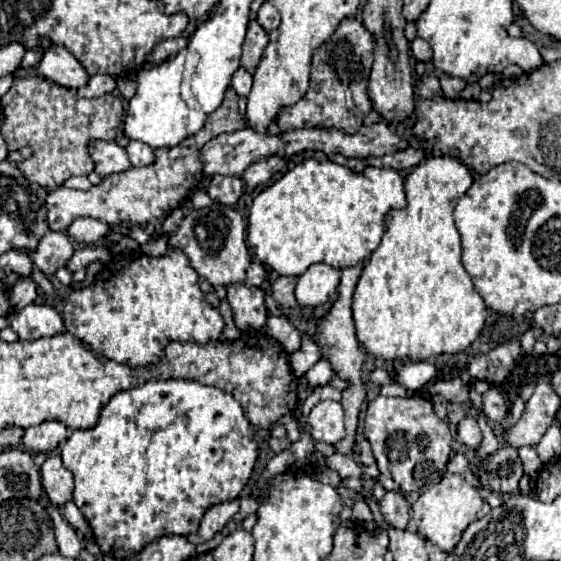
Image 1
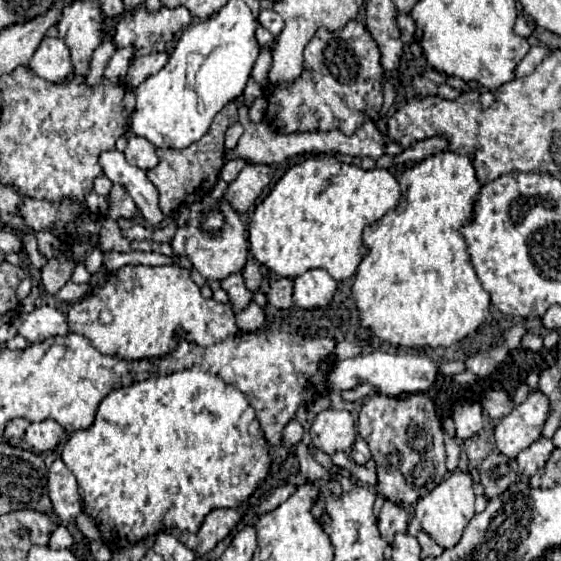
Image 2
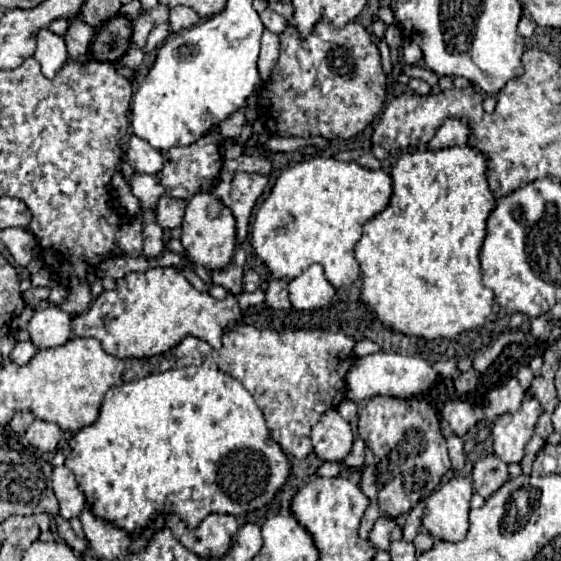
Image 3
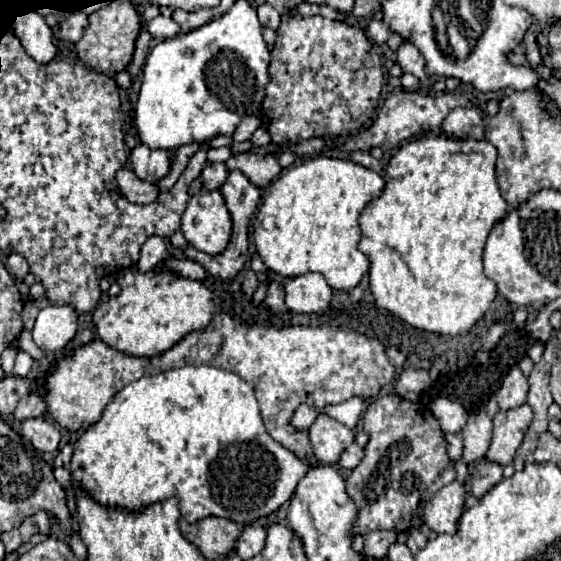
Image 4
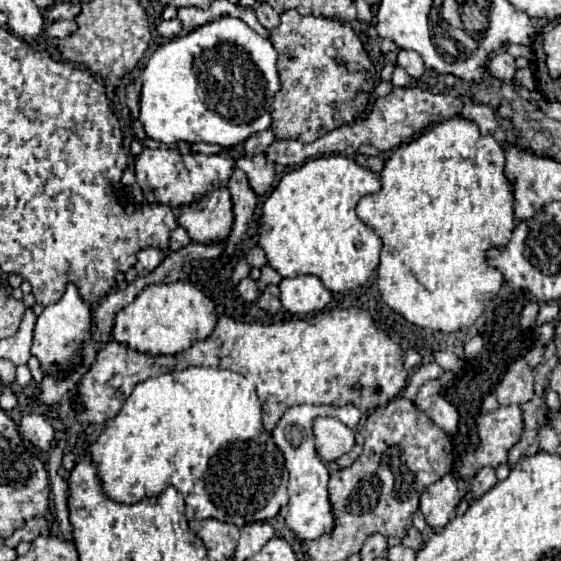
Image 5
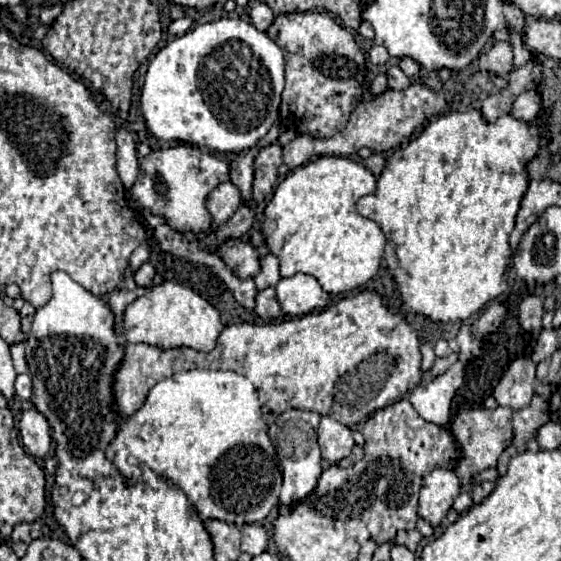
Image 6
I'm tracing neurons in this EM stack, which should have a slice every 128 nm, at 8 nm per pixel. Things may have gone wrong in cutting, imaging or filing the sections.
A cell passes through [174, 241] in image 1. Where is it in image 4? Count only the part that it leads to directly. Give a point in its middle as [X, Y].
[208, 229]

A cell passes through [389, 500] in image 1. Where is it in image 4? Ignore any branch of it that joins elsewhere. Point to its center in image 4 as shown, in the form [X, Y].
[377, 543]

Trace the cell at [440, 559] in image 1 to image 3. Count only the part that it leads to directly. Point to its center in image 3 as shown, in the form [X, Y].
[423, 543]

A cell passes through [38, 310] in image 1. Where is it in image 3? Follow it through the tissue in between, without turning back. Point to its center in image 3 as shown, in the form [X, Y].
[51, 328]

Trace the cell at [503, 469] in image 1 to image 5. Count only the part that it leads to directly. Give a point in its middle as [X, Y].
[484, 481]

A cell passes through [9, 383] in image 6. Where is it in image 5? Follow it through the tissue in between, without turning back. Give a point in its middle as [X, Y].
[6, 371]

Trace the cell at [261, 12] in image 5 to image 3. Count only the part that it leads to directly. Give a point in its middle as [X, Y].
[277, 25]

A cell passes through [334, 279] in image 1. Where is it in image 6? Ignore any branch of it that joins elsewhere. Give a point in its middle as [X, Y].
[301, 295]

